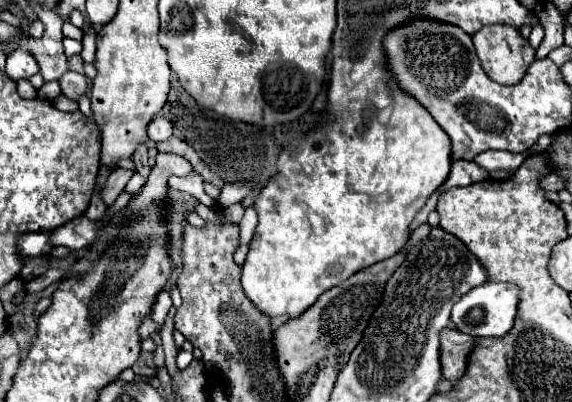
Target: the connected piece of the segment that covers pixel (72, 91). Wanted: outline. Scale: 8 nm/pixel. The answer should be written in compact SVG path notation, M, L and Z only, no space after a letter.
M67 72L63 74L63 78L59 80L61 84L61 92L71 98L71 100L79 100L81 96L87 94L89 90L89 82L87 82L87 76L85 74L79 74L79 72Z

